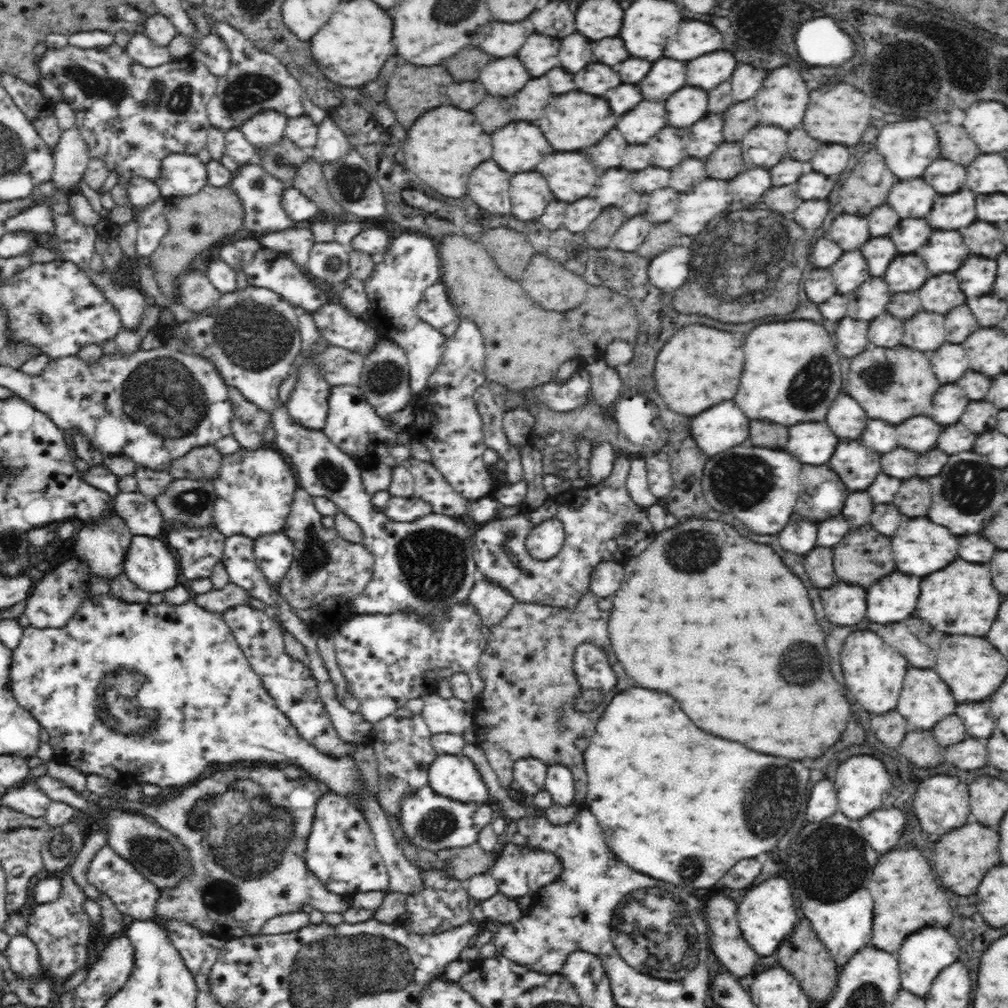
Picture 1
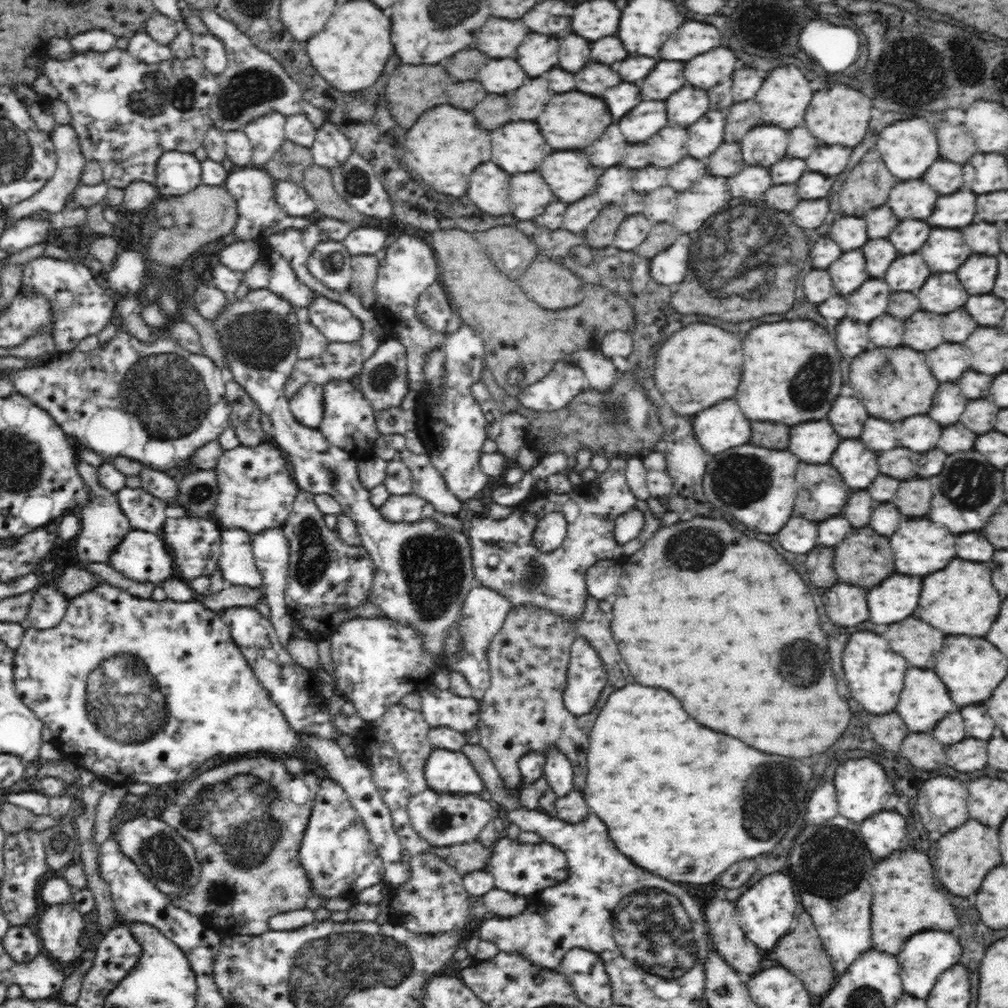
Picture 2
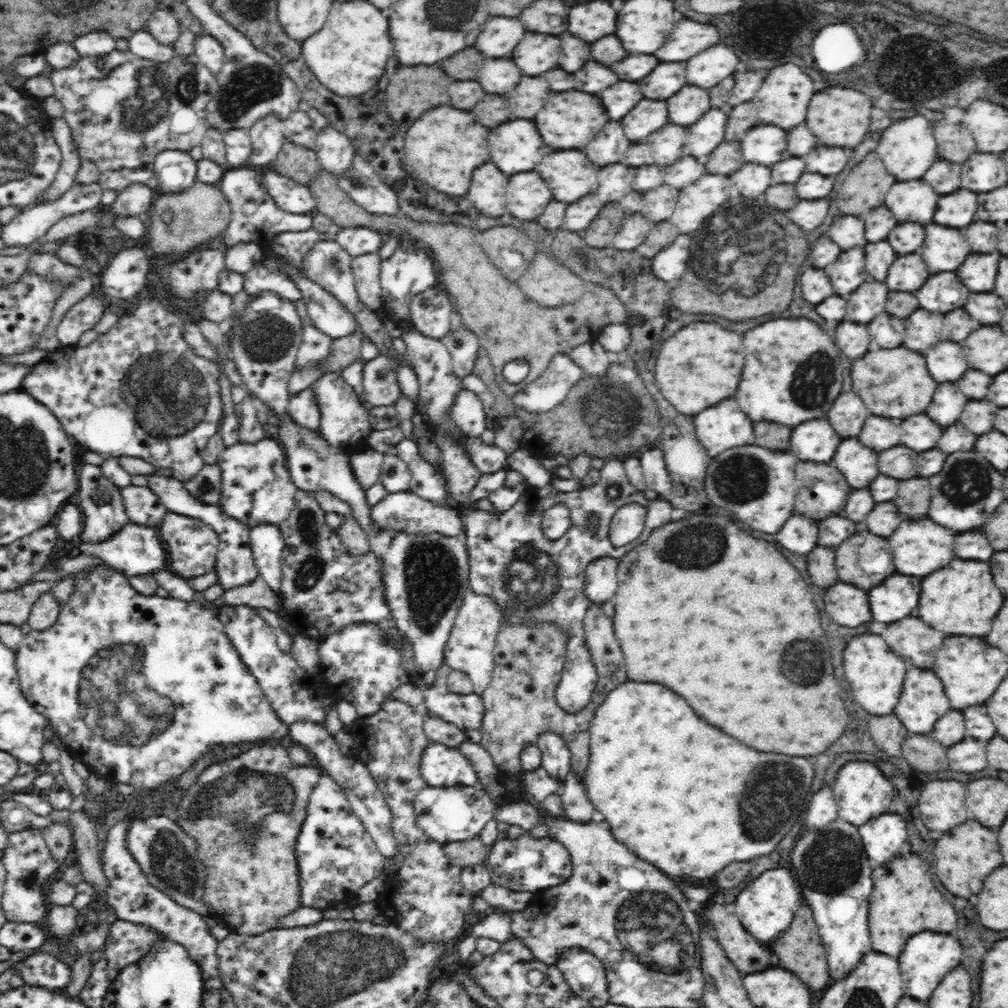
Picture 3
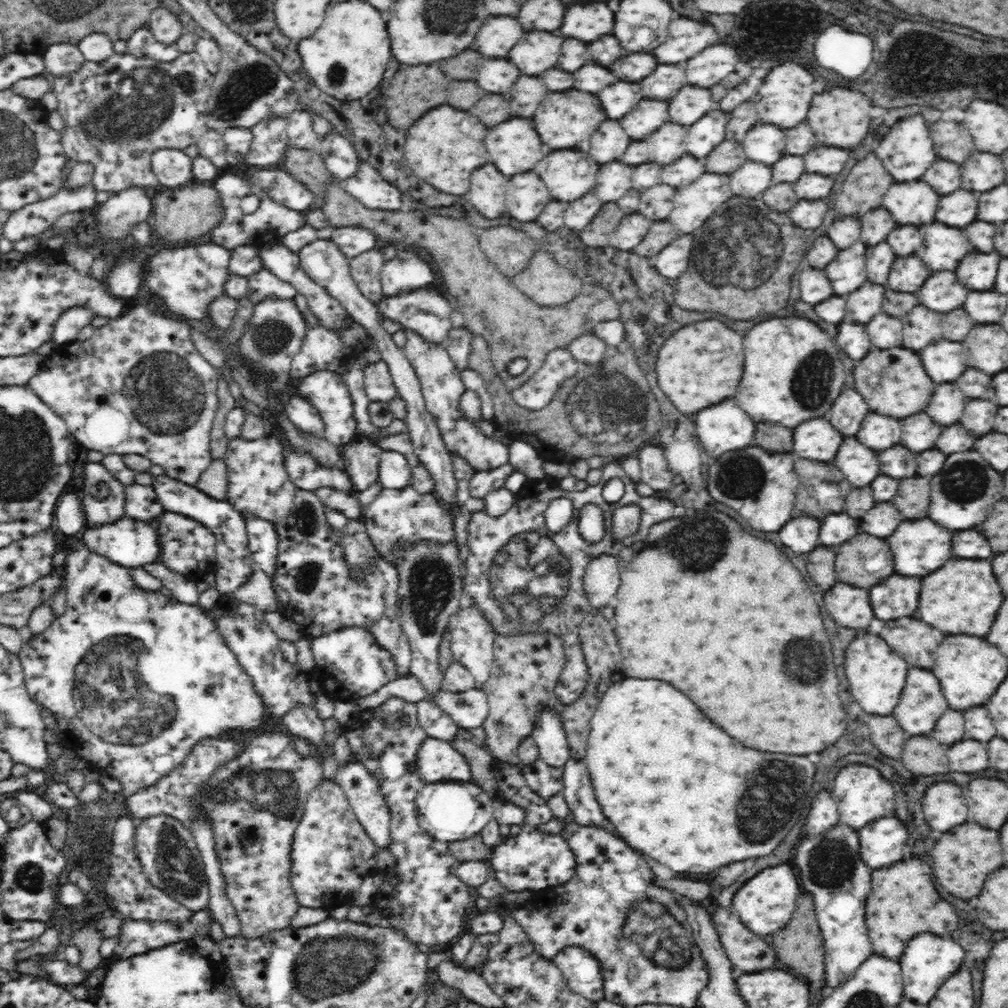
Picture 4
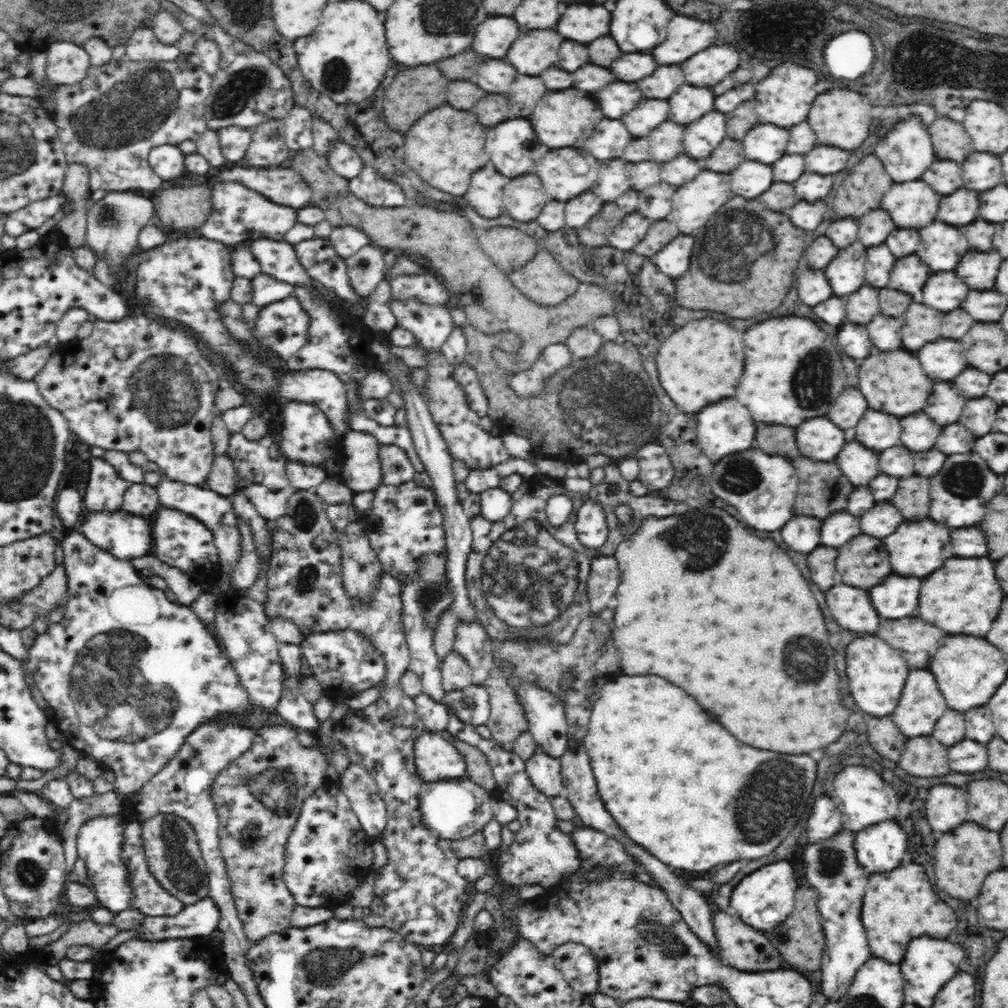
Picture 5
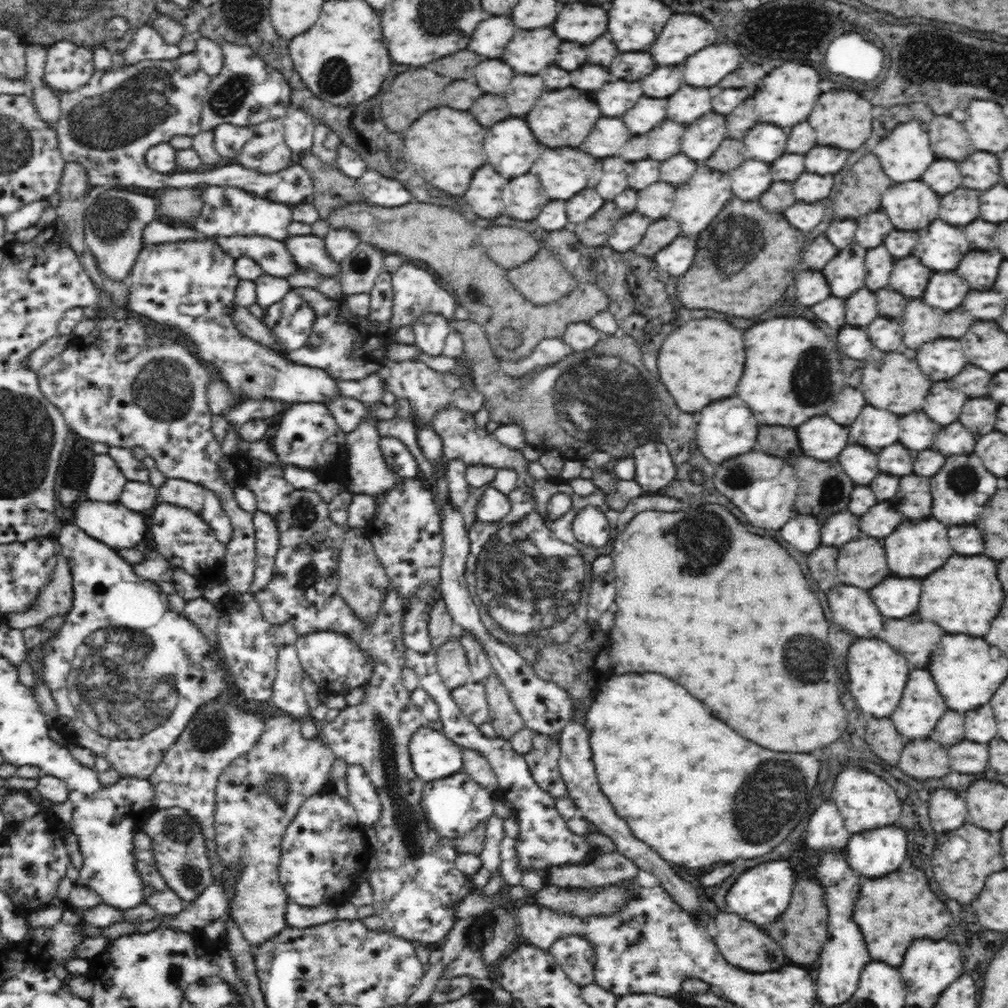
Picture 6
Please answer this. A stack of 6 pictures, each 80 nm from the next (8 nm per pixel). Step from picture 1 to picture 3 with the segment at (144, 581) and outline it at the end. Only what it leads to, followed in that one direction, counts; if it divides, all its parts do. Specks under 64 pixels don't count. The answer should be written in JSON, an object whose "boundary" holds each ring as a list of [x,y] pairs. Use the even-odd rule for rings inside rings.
{"boundary":[[[130,523],[112,534],[107,541],[96,543],[82,543],[81,553],[88,553],[94,557],[99,557],[112,569],[124,573],[124,575],[140,576],[152,575],[163,571],[167,566],[167,550],[161,541],[161,536],[152,526],[140,525],[140,523]]]}

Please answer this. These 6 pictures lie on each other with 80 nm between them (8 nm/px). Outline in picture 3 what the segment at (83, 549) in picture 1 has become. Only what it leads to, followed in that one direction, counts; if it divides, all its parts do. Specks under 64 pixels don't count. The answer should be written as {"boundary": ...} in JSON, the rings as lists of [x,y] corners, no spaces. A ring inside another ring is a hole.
{"boundary":[[[84,463],[80,468],[80,512],[82,513],[82,532],[79,534],[80,542],[96,543],[107,541],[112,534],[123,529],[129,522],[126,514],[121,490],[103,476],[99,465]]]}

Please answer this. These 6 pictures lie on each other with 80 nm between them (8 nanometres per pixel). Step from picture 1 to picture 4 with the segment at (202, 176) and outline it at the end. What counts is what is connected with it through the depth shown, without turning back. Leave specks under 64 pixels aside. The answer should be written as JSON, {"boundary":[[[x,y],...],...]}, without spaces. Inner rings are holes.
{"boundary":[[[164,147],[152,154],[151,165],[160,188],[178,189],[195,180],[193,159],[183,150]]]}

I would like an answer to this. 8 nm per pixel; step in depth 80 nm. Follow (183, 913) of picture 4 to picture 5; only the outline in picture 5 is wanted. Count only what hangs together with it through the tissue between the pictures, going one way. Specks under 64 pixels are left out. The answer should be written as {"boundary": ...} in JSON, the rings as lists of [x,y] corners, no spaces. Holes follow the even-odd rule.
{"boundary":[[[124,822],[124,843],[123,843],[123,862],[124,867],[128,872],[128,885],[131,886],[135,898],[132,900],[132,904],[128,910],[137,911],[138,913],[148,916],[156,917],[168,917],[174,918],[176,914],[184,912],[186,906],[176,898],[176,896],[170,895],[166,890],[158,884],[158,881],[154,879],[154,875],[148,871],[148,865],[146,865],[146,857],[144,857],[144,851],[142,851],[142,839],[140,839],[140,822]]]}

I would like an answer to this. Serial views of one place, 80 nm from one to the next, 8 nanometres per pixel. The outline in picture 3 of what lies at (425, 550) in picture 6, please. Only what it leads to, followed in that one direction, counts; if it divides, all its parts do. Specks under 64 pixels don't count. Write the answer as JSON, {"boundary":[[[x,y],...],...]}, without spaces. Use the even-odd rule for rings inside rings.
{"boundary":[[[410,490],[388,493],[385,499],[371,508],[371,515],[379,528],[387,528],[387,530],[439,532],[446,536],[461,536],[463,532],[463,522],[456,508],[446,509],[414,494]]]}

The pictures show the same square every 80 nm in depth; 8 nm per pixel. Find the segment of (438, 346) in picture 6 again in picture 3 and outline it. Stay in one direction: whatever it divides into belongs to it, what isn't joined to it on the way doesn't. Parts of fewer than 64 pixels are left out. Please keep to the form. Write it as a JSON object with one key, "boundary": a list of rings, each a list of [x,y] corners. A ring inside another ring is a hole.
{"boundary":[[[431,286],[417,294],[409,304],[409,316],[416,330],[433,339],[450,331],[453,304],[445,290]]]}

